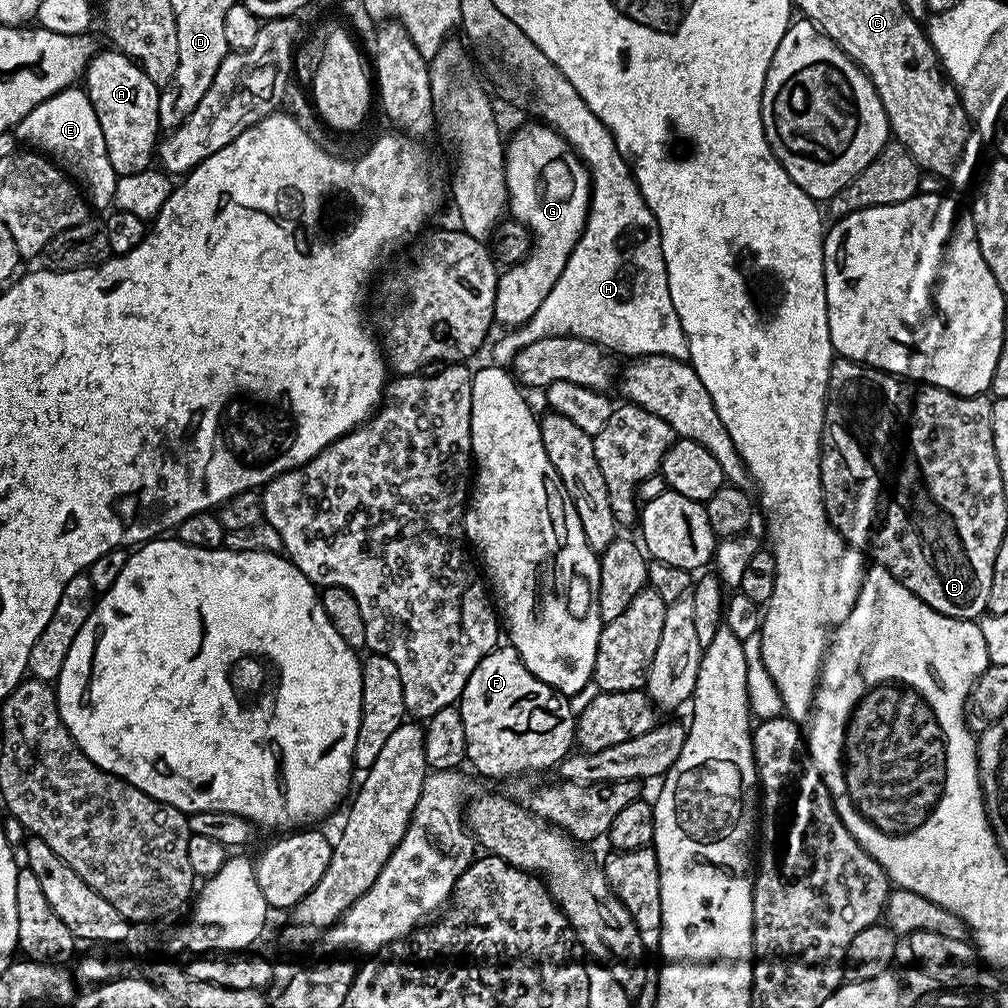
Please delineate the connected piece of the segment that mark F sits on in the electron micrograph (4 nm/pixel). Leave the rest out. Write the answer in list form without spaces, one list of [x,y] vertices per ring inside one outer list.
[[[510,646],[493,648],[482,662],[478,662],[478,666],[474,666],[474,674],[470,674],[458,701],[462,726],[466,726],[467,763],[472,763],[484,776],[516,776],[519,772],[555,769],[573,751],[576,738],[577,715],[571,712],[568,699],[567,695],[530,674],[518,650]]]

